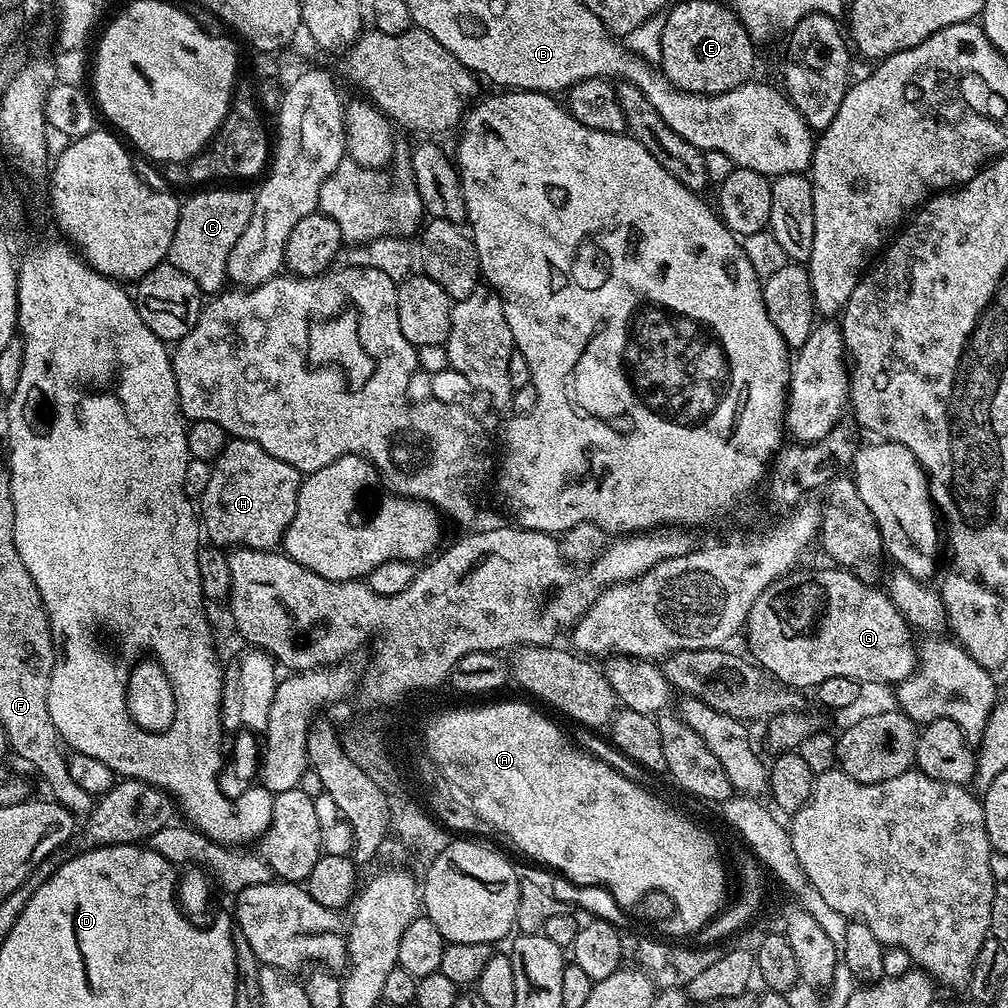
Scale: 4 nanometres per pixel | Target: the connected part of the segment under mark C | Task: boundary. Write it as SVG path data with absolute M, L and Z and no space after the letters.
M212 186L197 191L200 192L197 196L190 197L188 201L185 199L180 205L178 226L170 242L167 263L194 278L201 293L216 294L225 287L230 250L234 250L234 242L242 238L242 230L246 230L250 222L254 196L251 191L243 192L240 188L243 187Z

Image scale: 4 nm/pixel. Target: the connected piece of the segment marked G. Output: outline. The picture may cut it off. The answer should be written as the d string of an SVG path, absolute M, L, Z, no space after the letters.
M827 566L828 568L804 568L801 572L799 570L791 570L786 572L784 576L780 576L772 584L762 590L762 594L758 595L757 601L754 602L753 608L749 612L746 623L746 632L748 630L748 648L752 651L751 659L769 677L775 678L779 683L797 690L815 689L816 685L826 682L826 678L846 677L854 678L861 682L873 680L876 684L889 684L895 686L910 675L916 668L918 659L918 648L914 643L912 644L913 629L905 622L903 614L899 612L896 607L892 605L888 598L887 591L876 589L876 586L871 586L863 580L853 575L852 572L847 571L839 566Z

